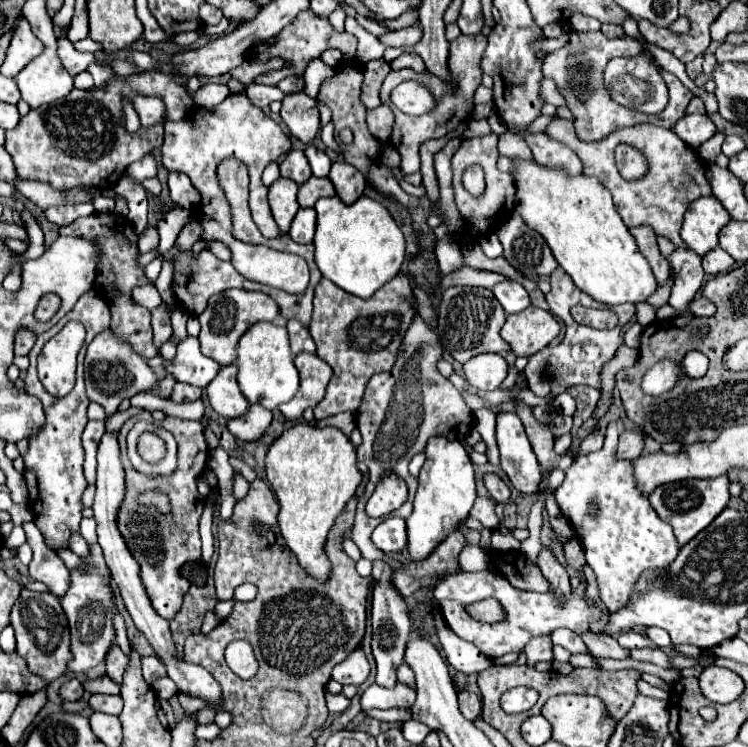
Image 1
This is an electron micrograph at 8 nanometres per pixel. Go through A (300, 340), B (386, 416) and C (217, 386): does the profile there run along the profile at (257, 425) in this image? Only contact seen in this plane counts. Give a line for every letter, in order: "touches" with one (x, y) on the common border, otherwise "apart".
A: apart
B: apart
C: touches (241, 415)

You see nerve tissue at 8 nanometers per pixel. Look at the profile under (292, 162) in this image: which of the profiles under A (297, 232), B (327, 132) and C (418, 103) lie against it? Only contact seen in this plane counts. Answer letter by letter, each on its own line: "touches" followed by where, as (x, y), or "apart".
A: apart
B: apart
C: apart

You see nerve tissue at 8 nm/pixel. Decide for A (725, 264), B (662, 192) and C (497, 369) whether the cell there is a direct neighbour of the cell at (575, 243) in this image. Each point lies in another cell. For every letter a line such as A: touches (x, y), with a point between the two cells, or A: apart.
A: apart
B: touches (611, 196)
C: apart

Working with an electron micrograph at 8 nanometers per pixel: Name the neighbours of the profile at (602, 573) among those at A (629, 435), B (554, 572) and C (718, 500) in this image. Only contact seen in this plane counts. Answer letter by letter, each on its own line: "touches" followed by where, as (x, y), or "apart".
A: touches (618, 456)
B: apart
C: touches (663, 520)

